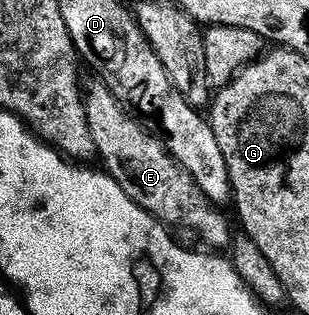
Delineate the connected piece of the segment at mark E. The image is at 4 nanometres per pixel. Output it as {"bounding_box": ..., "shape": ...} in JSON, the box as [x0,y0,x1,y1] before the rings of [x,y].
{"bounding_box":[84,83,232,245],"shape":[[[87,83],[84,88],[84,114],[88,118],[88,130],[97,159],[102,159],[101,167],[110,173],[132,202],[163,224],[183,224],[194,232],[203,232],[214,244],[229,245],[232,231],[218,213],[221,211],[212,207],[194,179],[171,158],[161,139],[141,119],[130,117],[122,109],[118,101],[121,99],[105,83],[102,84]]]}

